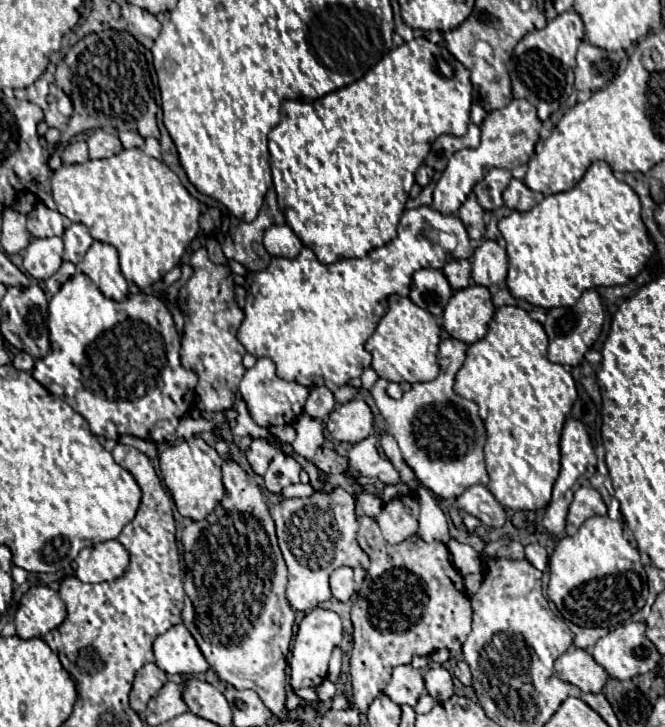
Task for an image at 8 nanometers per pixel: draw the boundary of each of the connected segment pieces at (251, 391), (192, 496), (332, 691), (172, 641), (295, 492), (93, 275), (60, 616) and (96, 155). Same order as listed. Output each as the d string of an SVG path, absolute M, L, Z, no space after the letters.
M258 359L258 363L246 371L242 383L240 383L240 395L248 405L248 413L260 427L270 425L290 425L296 419L296 413L292 411L292 397L296 395L296 389L302 389L298 383L284 381L276 375L274 363L270 359Z
M200 437L184 439L182 443L168 445L160 453L160 471L162 471L162 481L172 493L172 499L178 507L178 513L182 517L190 517L194 521L204 519L212 509L220 503L224 497L224 485L222 485L222 457L216 453L214 447L206 445Z
M325 679L317 688L316 688L319 701L325 705L330 705L332 698L337 694L337 688L334 683Z
M174 625L154 641L154 663L168 675L200 675L210 669L184 625Z
M298 483L298 485L292 485L292 487L284 489L284 493L282 493L282 495L284 495L284 497L302 497L302 499L306 499L306 497L314 495L314 489L312 489L312 485Z
M94 241L84 259L78 263L78 269L96 283L104 297L122 301L128 295L128 283L120 271L118 253L112 245Z
M32 587L16 611L16 631L20 639L44 637L66 619L66 605L58 591L50 587Z
M96 129L88 139L88 151L90 151L90 159L106 159L112 157L116 153L122 151L122 143L118 141L116 135L110 135L102 129Z

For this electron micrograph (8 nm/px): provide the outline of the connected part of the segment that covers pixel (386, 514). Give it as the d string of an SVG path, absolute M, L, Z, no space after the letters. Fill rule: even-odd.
M414 493L388 501L382 513L376 517L384 539L390 545L398 545L404 539L416 535L418 511L420 511L420 503Z

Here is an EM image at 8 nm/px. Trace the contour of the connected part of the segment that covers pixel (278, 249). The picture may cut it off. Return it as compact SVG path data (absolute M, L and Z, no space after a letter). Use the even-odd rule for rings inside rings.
M272 225L264 233L264 247L272 257L296 257L302 243L288 225Z

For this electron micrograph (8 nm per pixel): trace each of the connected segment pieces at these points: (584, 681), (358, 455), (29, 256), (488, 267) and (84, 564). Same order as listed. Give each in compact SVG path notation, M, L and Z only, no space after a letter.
M568 649L554 663L556 677L562 681L576 685L582 693L600 693L608 673L584 651L584 649Z
M370 435L368 439L356 443L350 451L350 467L356 469L360 475L378 478L385 485L395 485L400 477L394 465L382 457L376 449L376 437Z
M60 237L50 239L32 239L24 251L24 269L38 281L46 281L52 277L60 265L62 257L60 251L64 249Z
M484 241L472 257L472 279L482 287L500 285L508 275L508 255L496 241Z
M112 539L82 549L76 557L76 563L76 575L84 583L114 581L128 567L128 551L116 539Z

